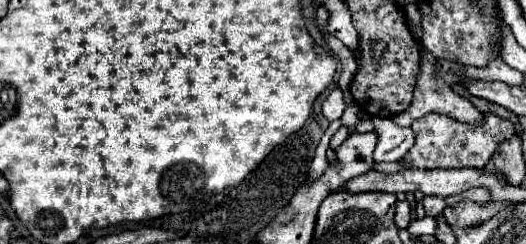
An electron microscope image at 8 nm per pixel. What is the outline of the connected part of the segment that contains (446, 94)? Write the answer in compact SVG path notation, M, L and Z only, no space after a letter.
M421 48L421 74L417 76L417 84L415 84L415 98L413 98L413 104L409 106L409 112L403 112L401 116L393 116L393 122L397 126L411 126L411 122L415 118L421 118L429 112L437 112L437 114L445 114L445 116L451 116L451 118L457 118L459 122L473 122L473 124L479 124L481 122L481 112L463 96L459 96L445 80L441 80L437 76L437 66L435 66L437 58L433 58L433 54L425 48Z

